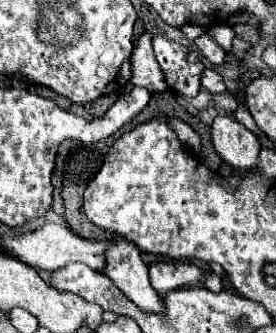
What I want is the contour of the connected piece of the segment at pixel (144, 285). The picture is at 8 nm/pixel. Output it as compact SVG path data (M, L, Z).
M114 240L106 254L104 274L142 310L164 316L164 300L152 288L148 266L140 258L140 250L126 240Z

